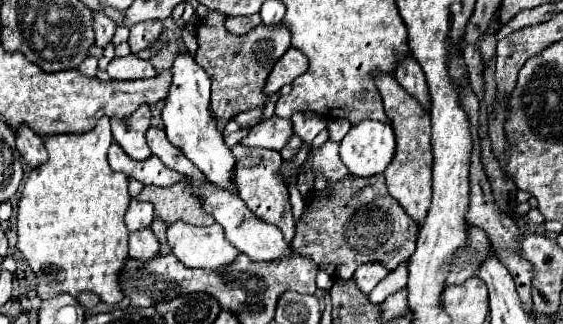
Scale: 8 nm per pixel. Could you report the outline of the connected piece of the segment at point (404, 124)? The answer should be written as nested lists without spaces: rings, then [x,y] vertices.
[[[377,73],[375,83],[377,83],[377,89],[381,91],[385,113],[391,119],[391,125],[393,125],[393,131],[395,131],[395,137],[397,137],[397,153],[393,157],[393,163],[385,171],[387,189],[401,203],[401,207],[407,211],[407,215],[417,223],[417,227],[421,227],[423,219],[427,217],[429,205],[431,205],[431,167],[433,167],[431,117],[417,103],[417,99],[413,99],[395,81],[393,75]]]

